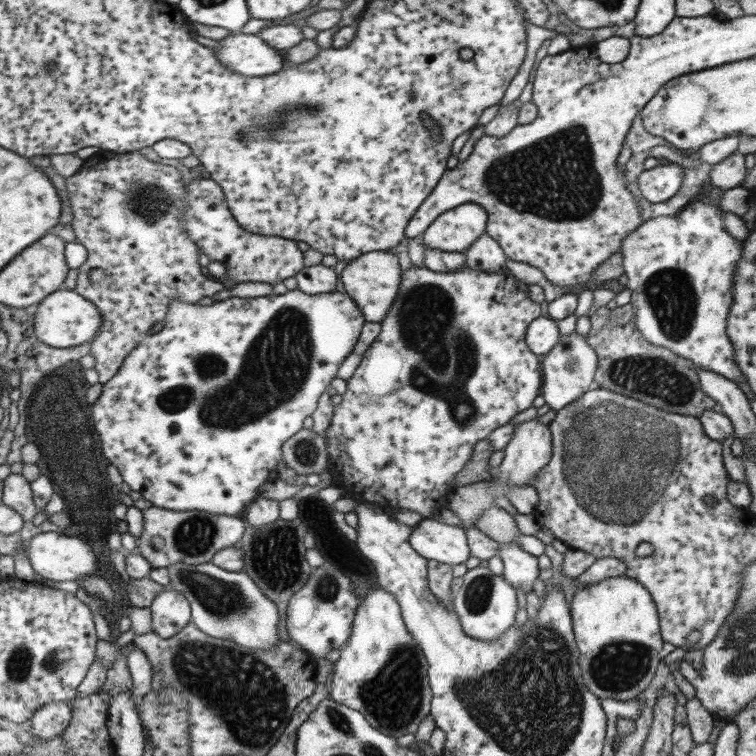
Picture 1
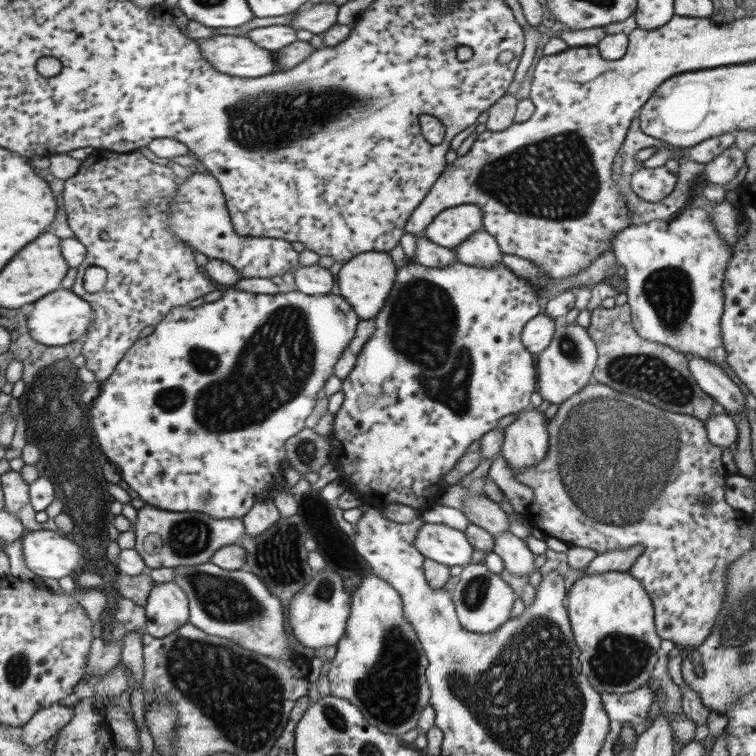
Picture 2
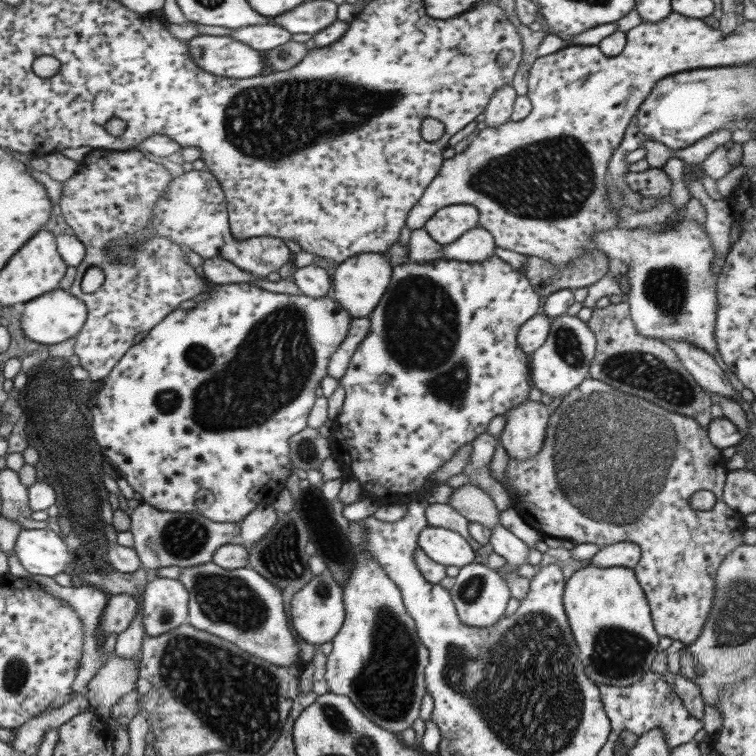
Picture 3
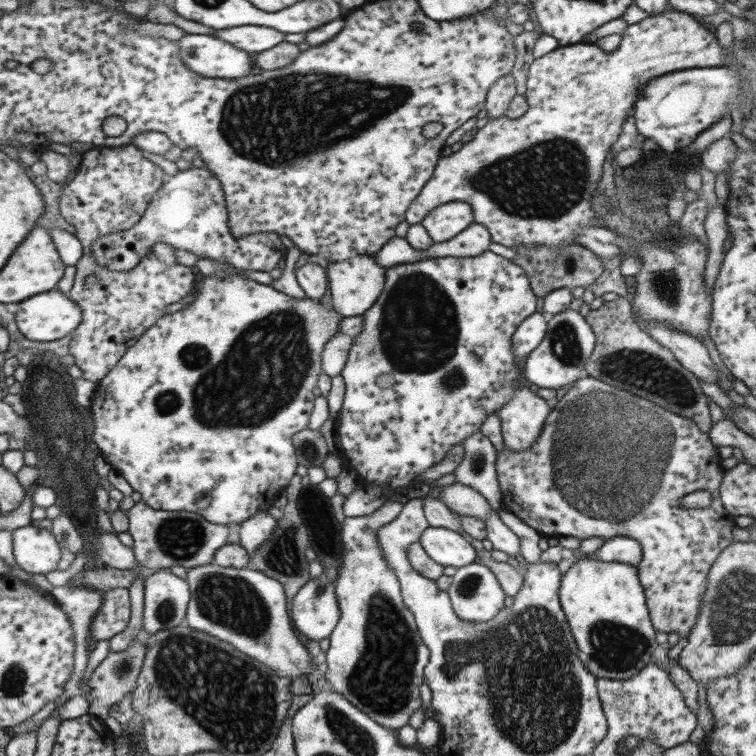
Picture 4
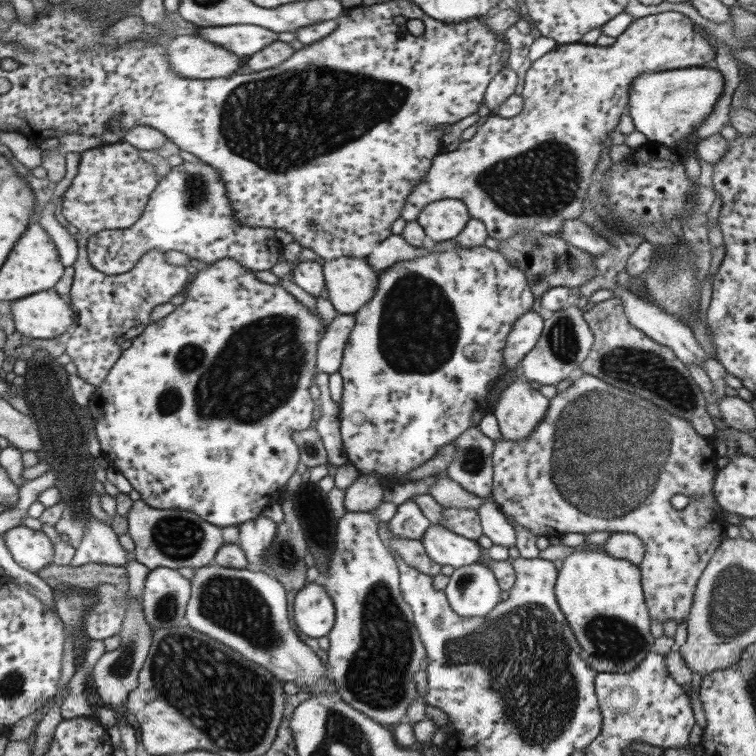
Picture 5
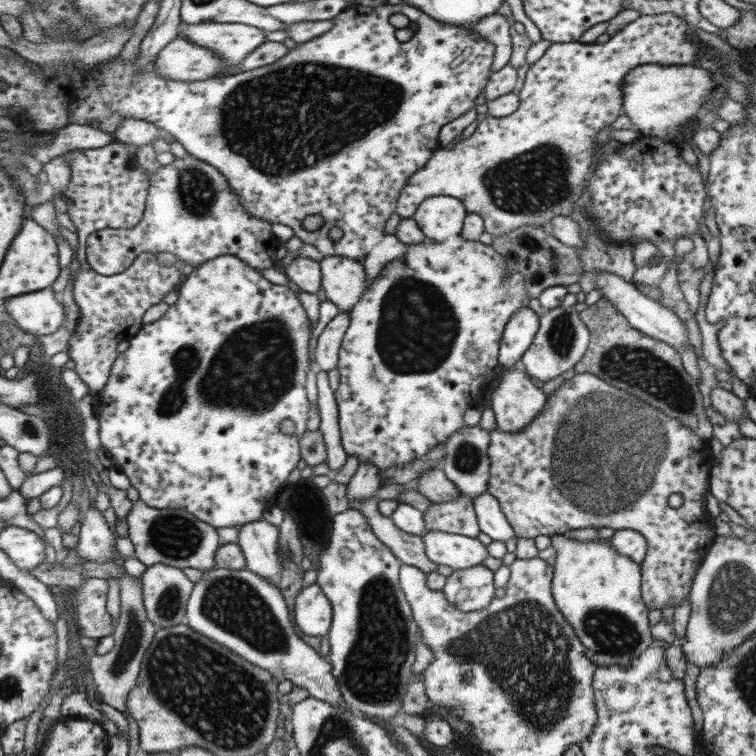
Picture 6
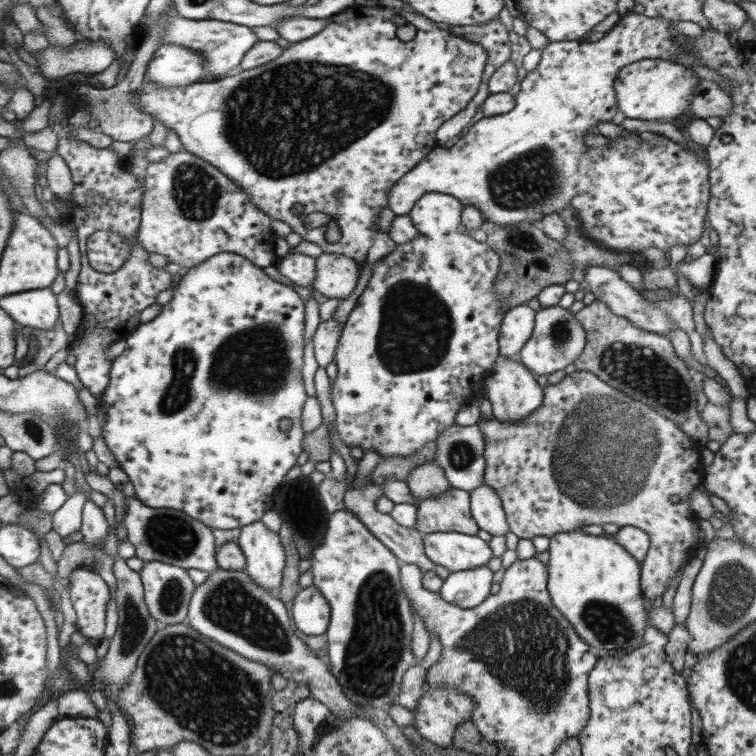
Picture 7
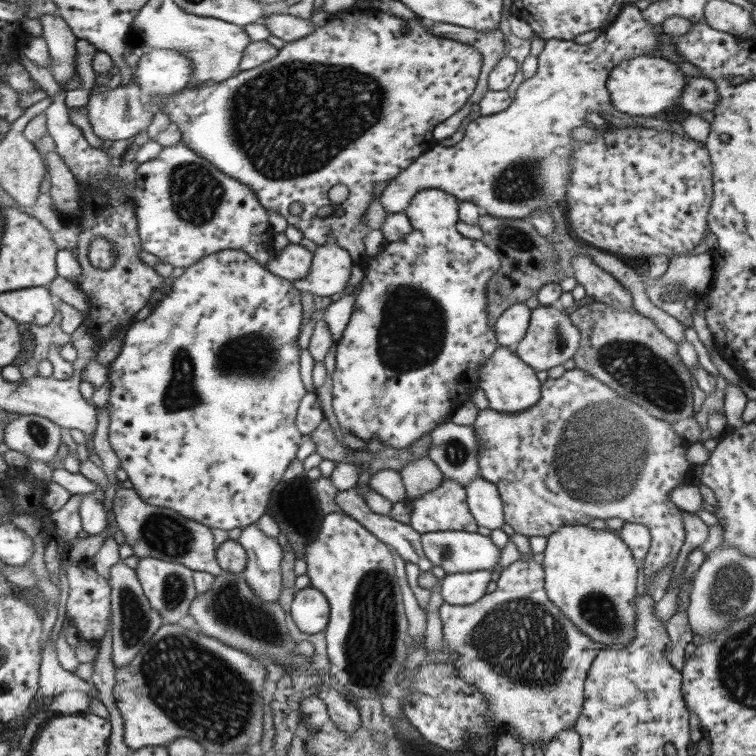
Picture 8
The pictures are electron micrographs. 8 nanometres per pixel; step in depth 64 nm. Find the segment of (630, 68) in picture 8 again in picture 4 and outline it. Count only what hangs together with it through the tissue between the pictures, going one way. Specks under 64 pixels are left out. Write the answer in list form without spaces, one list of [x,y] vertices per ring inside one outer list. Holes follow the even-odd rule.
[[[697,67],[677,70],[651,78],[635,98],[631,115],[637,132],[644,138],[651,138],[670,154],[681,146],[687,146],[701,130],[721,120],[733,110],[733,102],[741,92],[741,76],[731,67]]]

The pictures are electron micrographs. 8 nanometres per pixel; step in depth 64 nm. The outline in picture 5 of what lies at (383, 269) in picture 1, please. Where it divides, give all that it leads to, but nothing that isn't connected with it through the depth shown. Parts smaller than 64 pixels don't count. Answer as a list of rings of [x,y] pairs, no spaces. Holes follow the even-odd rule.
[[[339,257],[325,261],[321,266],[327,298],[336,314],[355,315],[363,304],[369,302],[369,298],[373,296],[373,292],[377,288],[379,272],[371,269],[366,257]]]

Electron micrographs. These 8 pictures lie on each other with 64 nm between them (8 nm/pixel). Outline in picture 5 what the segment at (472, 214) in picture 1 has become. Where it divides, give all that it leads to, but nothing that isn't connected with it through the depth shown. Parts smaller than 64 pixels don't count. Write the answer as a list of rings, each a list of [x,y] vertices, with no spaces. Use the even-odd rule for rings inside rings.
[[[445,198],[423,206],[416,221],[421,225],[429,243],[441,243],[457,236],[469,218],[463,202]]]

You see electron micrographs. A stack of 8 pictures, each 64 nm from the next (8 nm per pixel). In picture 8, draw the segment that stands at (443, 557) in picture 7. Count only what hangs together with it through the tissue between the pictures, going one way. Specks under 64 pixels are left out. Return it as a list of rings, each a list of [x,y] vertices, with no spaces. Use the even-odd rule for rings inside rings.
[[[446,530],[419,534],[423,554],[433,566],[440,566],[445,574],[471,572],[473,570],[491,570],[499,562],[499,549],[489,536],[465,530]]]

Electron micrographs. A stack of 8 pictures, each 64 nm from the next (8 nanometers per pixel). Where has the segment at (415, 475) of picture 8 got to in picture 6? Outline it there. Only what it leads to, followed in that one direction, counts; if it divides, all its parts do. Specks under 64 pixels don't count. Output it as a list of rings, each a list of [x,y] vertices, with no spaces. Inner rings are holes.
[[[441,467],[421,472],[415,481],[417,491],[423,493],[431,502],[449,502],[460,494],[459,489],[443,474]]]

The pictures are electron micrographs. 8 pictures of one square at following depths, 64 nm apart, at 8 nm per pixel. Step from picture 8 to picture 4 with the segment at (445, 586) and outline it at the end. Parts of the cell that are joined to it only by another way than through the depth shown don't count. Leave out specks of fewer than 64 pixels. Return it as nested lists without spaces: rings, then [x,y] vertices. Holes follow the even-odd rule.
[[[479,563],[456,568],[446,593],[455,614],[467,622],[487,622],[501,608],[505,593],[493,571]]]

